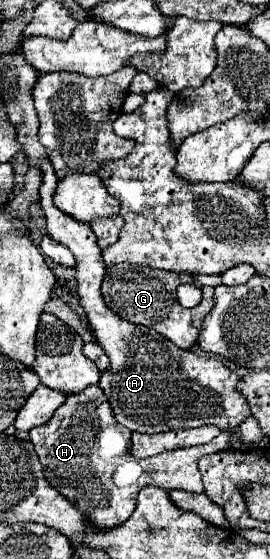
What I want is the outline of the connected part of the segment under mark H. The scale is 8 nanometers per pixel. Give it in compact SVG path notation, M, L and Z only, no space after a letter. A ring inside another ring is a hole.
M88 386L80 394L70 394L66 402L54 412L48 424L30 430L30 440L44 466L44 478L66 500L86 514L86 520L96 530L110 530L128 520L136 508L136 494L140 488L152 484L164 490L188 490L204 492L198 472L198 458L210 452L230 448L232 430L222 430L212 442L176 448L152 458L136 458L130 452L132 432L120 426L106 400L106 394L98 386Z

